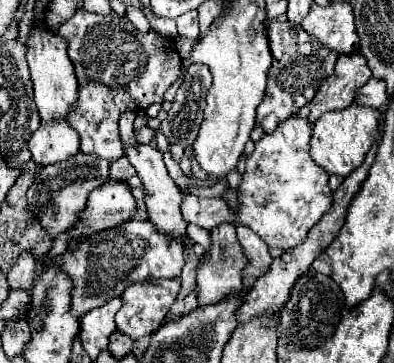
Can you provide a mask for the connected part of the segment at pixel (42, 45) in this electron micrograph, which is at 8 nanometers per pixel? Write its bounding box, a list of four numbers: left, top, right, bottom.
[27,27,79,123]

